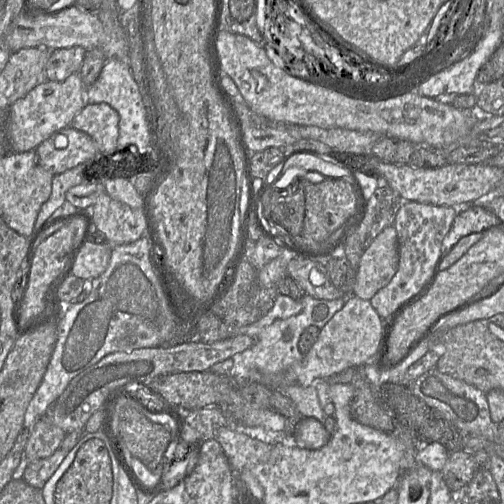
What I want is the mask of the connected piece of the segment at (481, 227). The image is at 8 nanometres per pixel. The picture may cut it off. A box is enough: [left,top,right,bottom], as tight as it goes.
[441,205,498,256]

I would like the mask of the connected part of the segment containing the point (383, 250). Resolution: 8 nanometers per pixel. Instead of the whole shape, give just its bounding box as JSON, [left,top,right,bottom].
[351,224,397,301]

